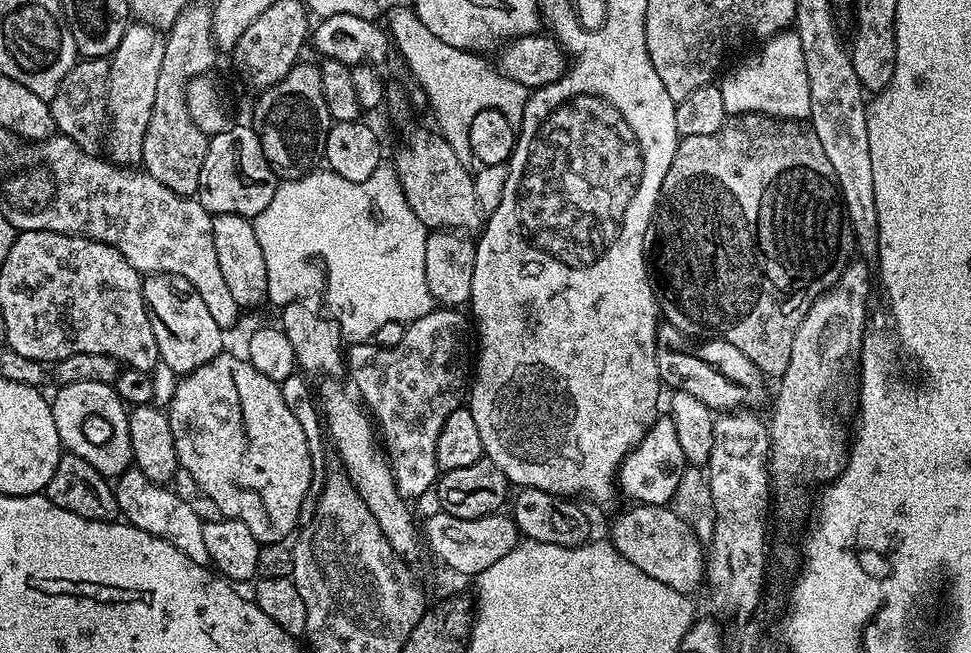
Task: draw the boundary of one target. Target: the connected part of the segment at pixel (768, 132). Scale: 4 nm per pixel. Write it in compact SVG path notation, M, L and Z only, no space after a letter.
M746 112L725 119L723 126L714 134L685 136L676 145L674 162L666 170L666 178L660 187L660 199L650 232L650 251L647 253L648 271L657 297L668 295L690 319L701 324L708 332L721 336L736 352L741 352L756 368L761 368L772 378L780 377L790 366L790 346L794 342L796 327L812 303L834 286L854 256L854 239L845 219L844 203L836 184L834 169L826 158L822 145L811 128L795 119L780 119L777 116Z

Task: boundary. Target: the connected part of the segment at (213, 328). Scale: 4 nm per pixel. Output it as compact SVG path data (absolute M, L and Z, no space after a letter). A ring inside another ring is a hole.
M153 272L145 275L143 282L144 301L163 367L168 367L175 374L187 374L198 370L198 366L206 366L206 362L225 351L225 329L214 322L210 310L206 310L206 302L202 302L202 294L198 294L186 278L173 272Z

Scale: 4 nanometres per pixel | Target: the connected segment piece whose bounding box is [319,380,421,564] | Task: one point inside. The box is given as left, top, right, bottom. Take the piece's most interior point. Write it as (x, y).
(352, 432)

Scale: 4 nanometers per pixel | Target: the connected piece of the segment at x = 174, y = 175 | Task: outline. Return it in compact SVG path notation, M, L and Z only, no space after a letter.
M189 3L188 9L172 24L167 31L162 54L162 70L158 70L158 94L154 98L154 110L150 110L150 126L146 126L146 138L142 142L142 168L148 175L153 176L166 190L172 190L179 196L195 197L200 190L200 175L202 162L206 162L209 137L195 125L187 106L186 93L189 81L197 76L205 75L216 64L218 49L210 35L212 14L211 3Z

